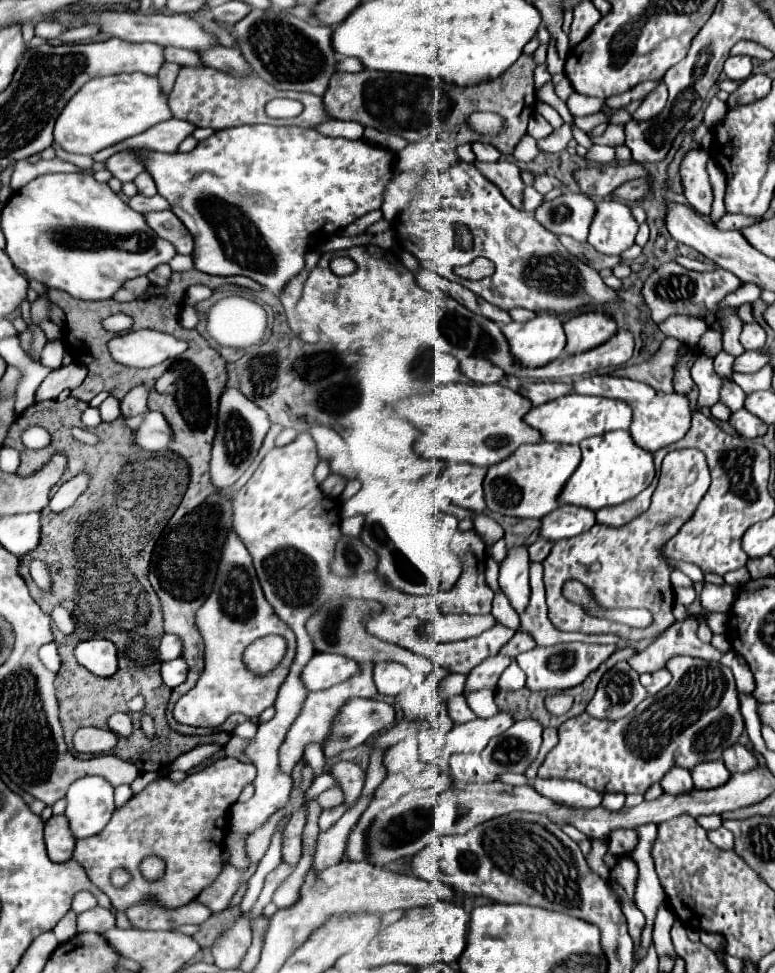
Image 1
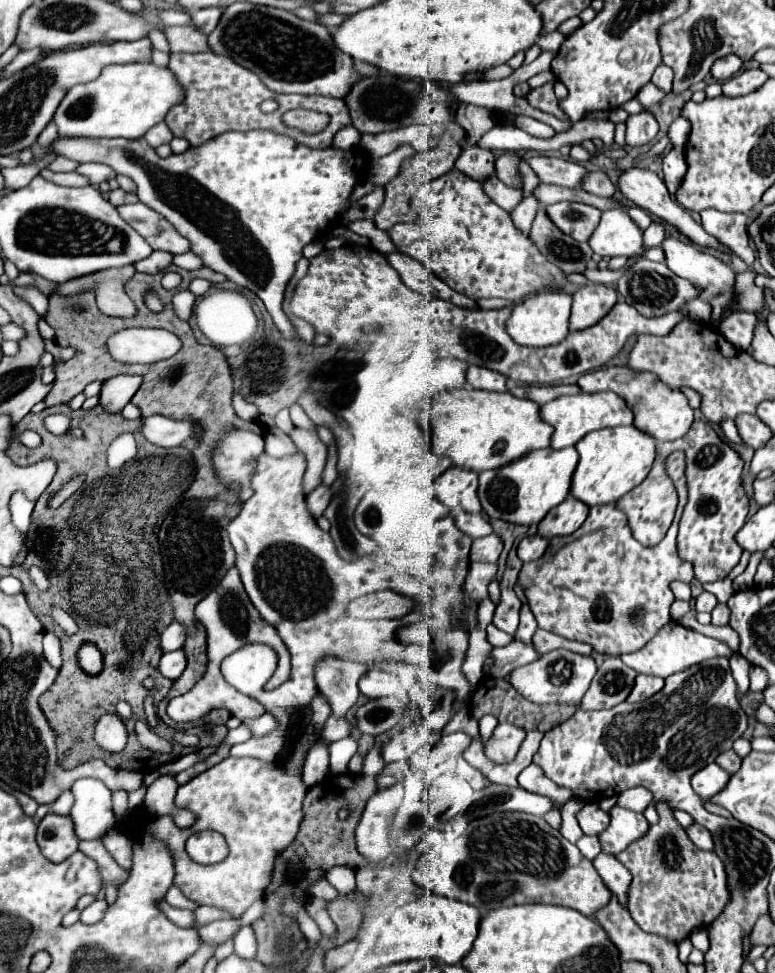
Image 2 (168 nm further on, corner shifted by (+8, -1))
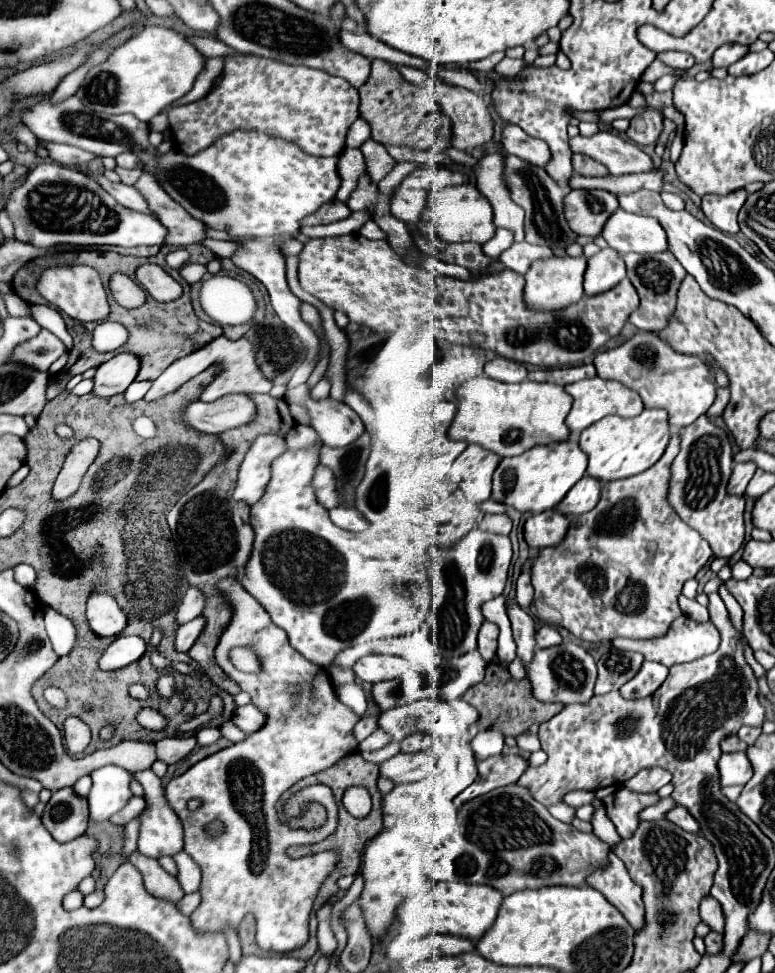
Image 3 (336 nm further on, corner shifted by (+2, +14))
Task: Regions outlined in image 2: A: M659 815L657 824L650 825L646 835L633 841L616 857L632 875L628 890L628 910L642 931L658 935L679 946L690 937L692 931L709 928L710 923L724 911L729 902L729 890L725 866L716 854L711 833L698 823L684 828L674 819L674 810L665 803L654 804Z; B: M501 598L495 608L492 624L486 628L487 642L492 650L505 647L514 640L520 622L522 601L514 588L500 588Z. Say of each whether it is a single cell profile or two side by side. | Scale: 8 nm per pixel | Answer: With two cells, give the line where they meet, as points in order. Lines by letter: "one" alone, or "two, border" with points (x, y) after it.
A: two, border (685, 828), (684, 832), (696, 846), (711, 850)
B: two, border (492, 623), (502, 630), (513, 638)

